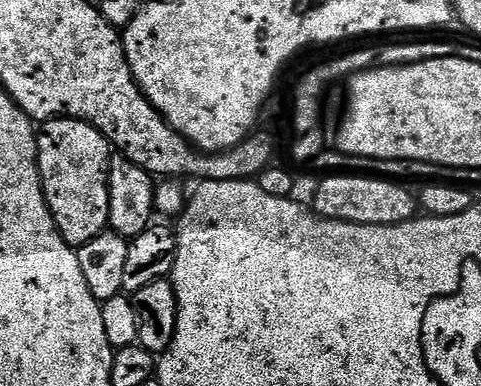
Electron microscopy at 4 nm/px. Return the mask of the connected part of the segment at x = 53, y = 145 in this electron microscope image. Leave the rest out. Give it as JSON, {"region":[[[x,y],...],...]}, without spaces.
{"region":[[[58,117],[43,122],[36,138],[36,162],[40,168],[40,182],[44,198],[52,212],[56,230],[66,244],[79,247],[90,243],[98,234],[109,228],[108,223],[108,166],[110,164],[110,142],[93,125],[75,121],[72,117]]]}

